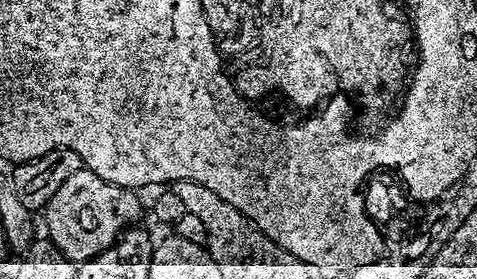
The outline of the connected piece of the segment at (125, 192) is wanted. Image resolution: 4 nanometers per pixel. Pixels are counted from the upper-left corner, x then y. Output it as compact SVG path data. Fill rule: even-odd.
M81 168L78 172L74 172L74 176L70 176L70 180L66 180L66 184L62 184L62 188L58 188L58 192L54 192L54 196L50 196L47 206L42 211L44 222L48 225L47 241L53 242L58 252L62 252L62 256L66 256L74 263L90 260L98 252L114 244L125 230L139 223L136 221L140 218L140 196L135 190L110 184L110 180L102 180L102 176L90 172L87 168Z

